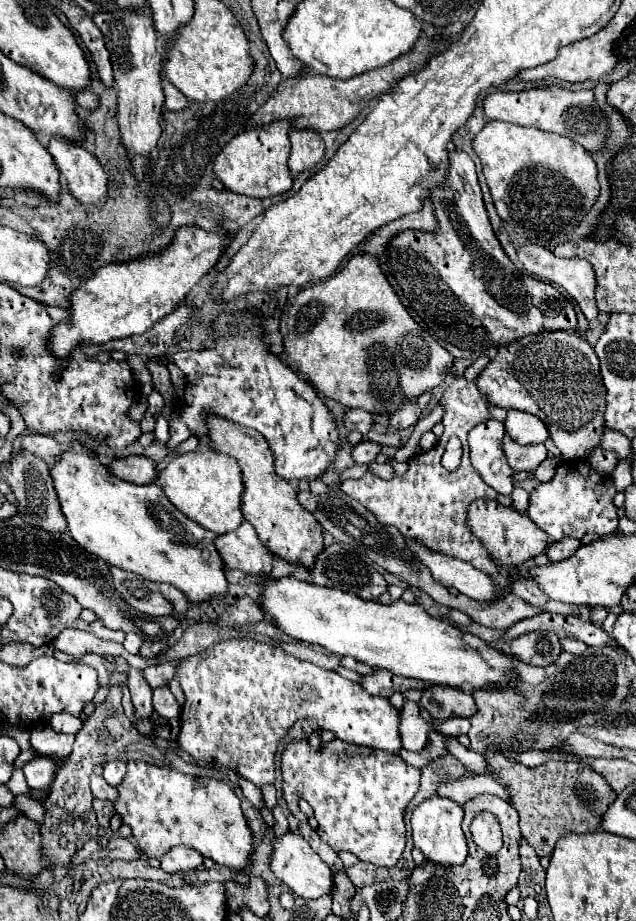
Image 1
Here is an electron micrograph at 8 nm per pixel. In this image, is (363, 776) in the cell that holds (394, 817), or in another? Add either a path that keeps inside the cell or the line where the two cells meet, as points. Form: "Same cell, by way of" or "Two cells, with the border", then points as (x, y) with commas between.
Same cell, by way of (378, 795)

